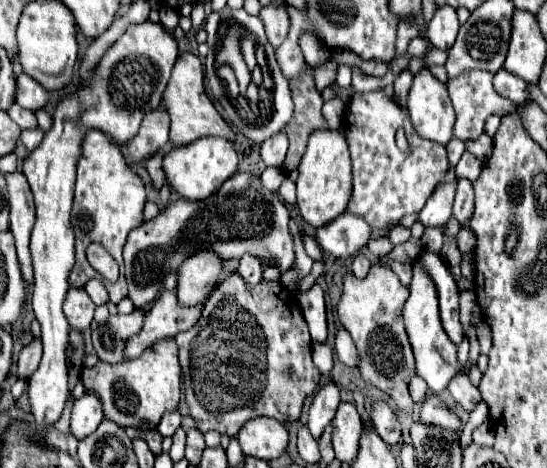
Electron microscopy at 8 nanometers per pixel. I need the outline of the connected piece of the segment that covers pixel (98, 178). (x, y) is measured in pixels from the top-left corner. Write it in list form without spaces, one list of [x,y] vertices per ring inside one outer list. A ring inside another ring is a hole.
[[[98,129],[86,131],[86,139],[82,145],[82,159],[78,161],[78,177],[76,177],[76,193],[74,193],[74,205],[72,205],[72,227],[76,233],[76,263],[74,271],[70,273],[72,287],[84,287],[88,279],[100,279],[104,287],[108,289],[110,301],[118,303],[128,295],[128,283],[126,277],[120,275],[116,283],[104,281],[98,271],[92,269],[86,257],[86,249],[92,243],[102,245],[116,263],[122,267],[122,247],[126,243],[126,237],[132,229],[136,229],[142,219],[142,209],[146,203],[146,191],[142,179],[128,167],[120,147],[108,137],[102,135]]]

